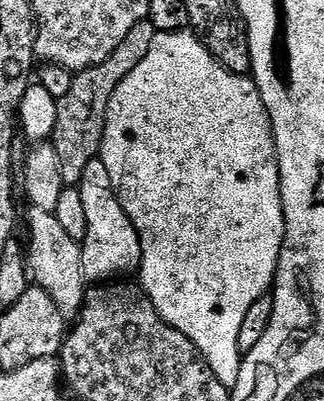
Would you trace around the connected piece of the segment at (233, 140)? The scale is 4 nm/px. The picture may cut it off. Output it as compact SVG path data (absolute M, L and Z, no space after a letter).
M194 31L156 32L153 46L149 46L149 54L145 54L145 59L134 70L129 70L121 86L113 90L113 98L109 102L107 125L103 131L103 144L99 148L98 157L105 162L105 167L112 178L112 186L133 226L139 231L143 260L137 276L140 276L138 279L141 281L141 287L151 297L159 317L169 326L181 330L199 347L199 353L207 359L207 364L213 370L213 374L217 374L222 384L235 385L243 365L243 356L239 351L241 322L245 322L245 314L249 314L249 306L253 306L257 298L268 295L272 291L275 271L279 269L283 239L287 233L275 131L271 125L271 115L267 113L263 95L260 94L254 79L247 74L229 71Z

